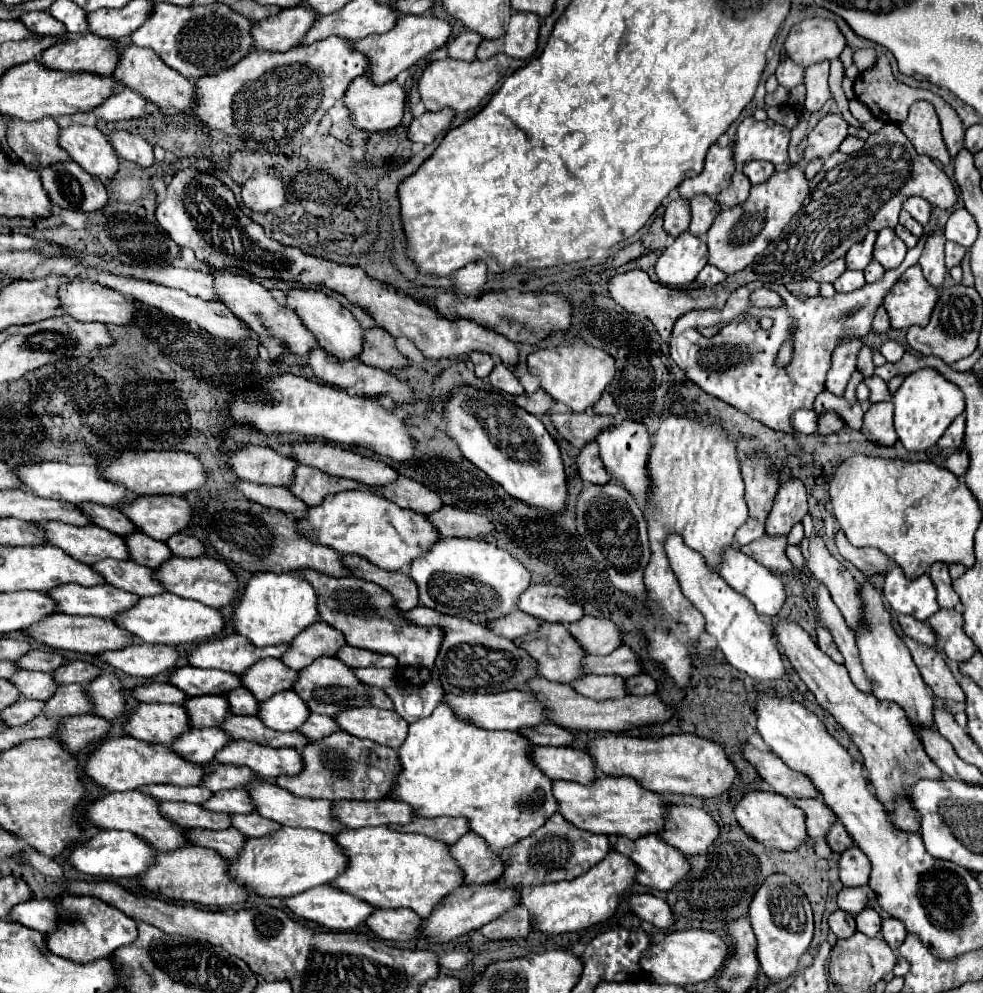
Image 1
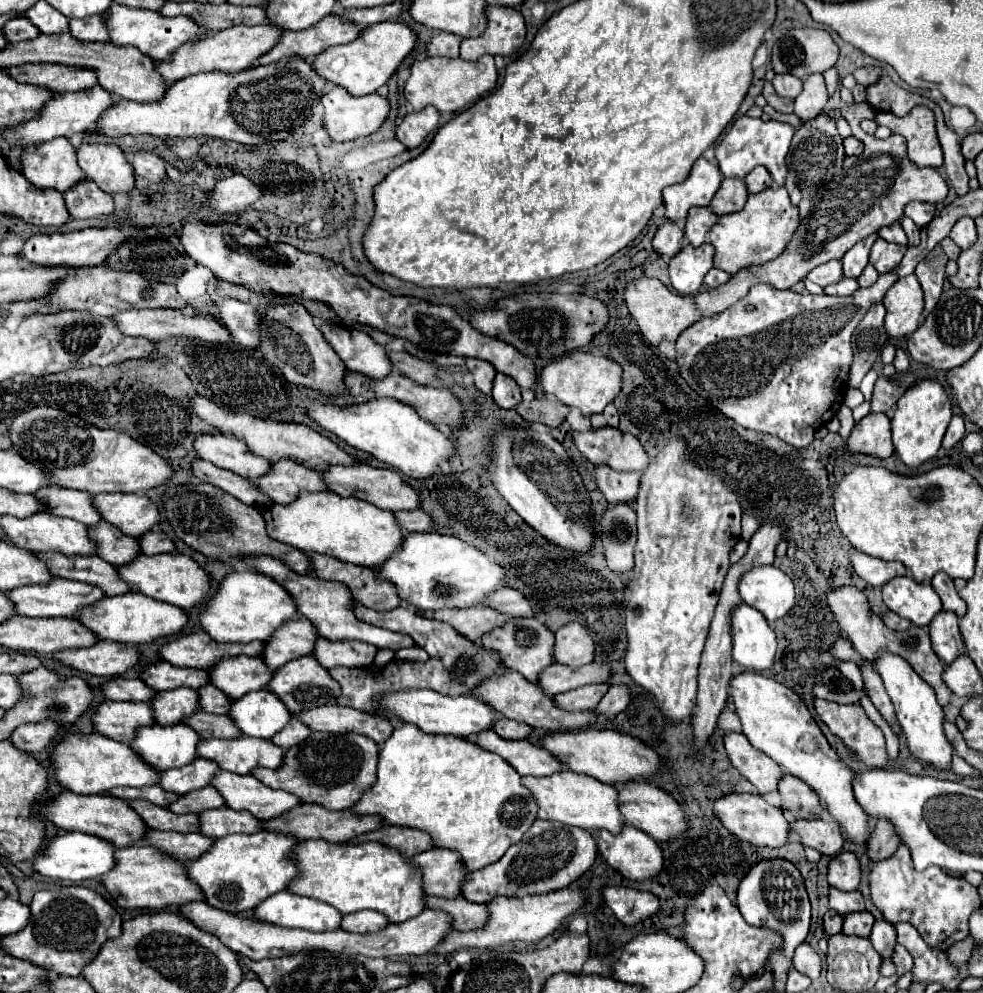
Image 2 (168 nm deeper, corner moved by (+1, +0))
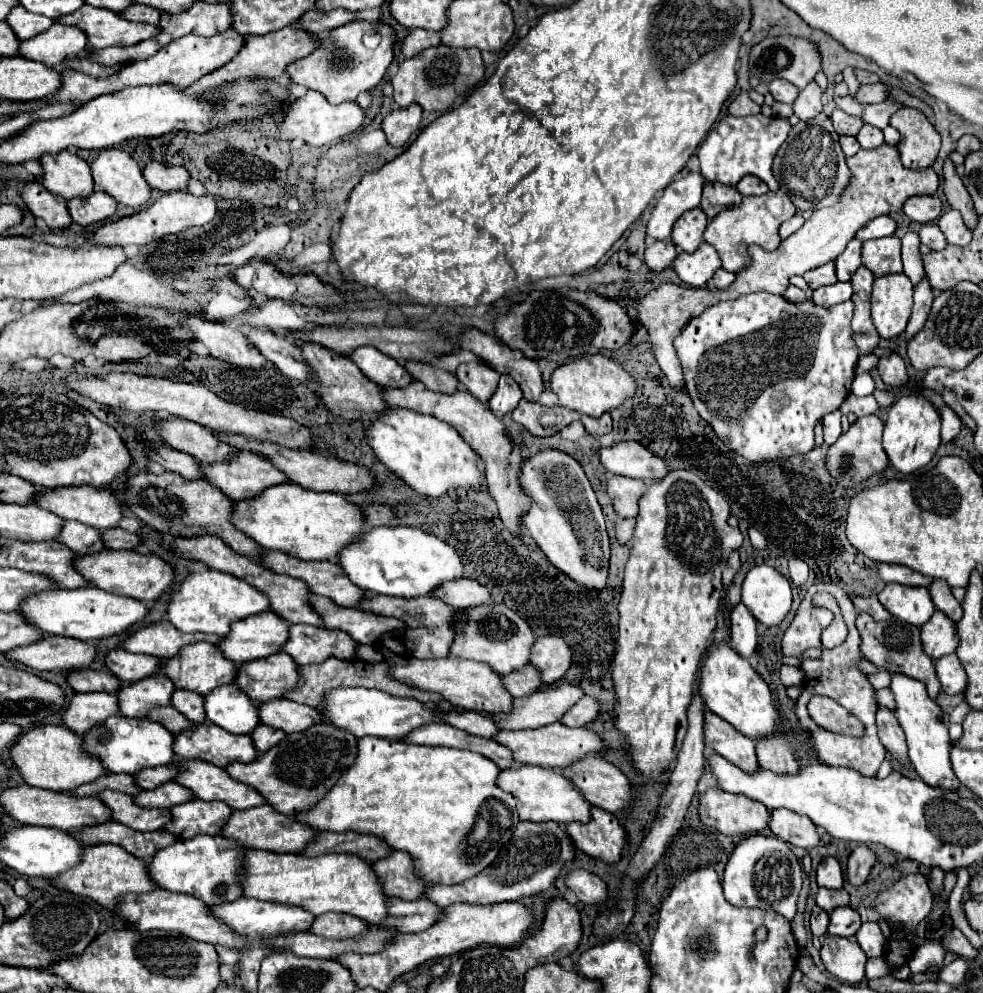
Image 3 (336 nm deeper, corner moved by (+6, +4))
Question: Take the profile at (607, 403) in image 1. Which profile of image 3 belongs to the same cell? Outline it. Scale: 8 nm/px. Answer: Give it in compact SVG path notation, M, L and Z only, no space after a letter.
M609 413L601 415L601 417L589 417L589 415L581 415L581 423L587 429L589 435L605 435L611 431L611 417Z

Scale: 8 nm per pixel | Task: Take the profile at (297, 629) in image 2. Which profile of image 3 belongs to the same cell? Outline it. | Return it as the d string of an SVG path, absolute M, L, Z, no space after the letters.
M263 611L259 615L251 615L245 617L241 621L235 621L229 629L229 633L215 645L229 661L243 665L245 661L253 661L253 659L261 659L267 655L273 655L277 651L281 651L281 647L285 645L289 635L289 627L285 625L283 619L275 617L273 611Z

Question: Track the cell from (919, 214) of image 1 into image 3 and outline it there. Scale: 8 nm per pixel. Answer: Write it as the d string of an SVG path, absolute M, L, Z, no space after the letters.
M915 195L903 205L905 215L917 223L931 223L941 215L941 201L937 195Z

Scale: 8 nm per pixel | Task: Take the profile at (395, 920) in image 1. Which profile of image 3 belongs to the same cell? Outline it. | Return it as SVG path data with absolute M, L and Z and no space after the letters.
M325 913L313 919L313 925L309 927L311 933L323 937L323 939L347 939L347 937L359 937L367 931L365 921L357 921L357 917L345 917L343 913Z

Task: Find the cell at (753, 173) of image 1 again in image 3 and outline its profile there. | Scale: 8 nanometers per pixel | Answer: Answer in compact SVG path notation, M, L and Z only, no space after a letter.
M743 177L737 183L737 191L741 195L745 195L745 197L747 195L765 195L769 191L769 187L761 179L757 179L757 177Z

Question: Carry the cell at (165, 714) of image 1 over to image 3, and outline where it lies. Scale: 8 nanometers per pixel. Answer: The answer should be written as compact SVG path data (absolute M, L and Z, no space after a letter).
M75 693L63 713L63 725L81 735L113 713L119 713L113 693Z

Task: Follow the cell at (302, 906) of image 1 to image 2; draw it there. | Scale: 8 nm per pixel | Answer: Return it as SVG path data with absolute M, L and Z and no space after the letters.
M282 891L262 901L256 907L256 917L282 927L322 933L340 929L344 915L336 907L318 899Z

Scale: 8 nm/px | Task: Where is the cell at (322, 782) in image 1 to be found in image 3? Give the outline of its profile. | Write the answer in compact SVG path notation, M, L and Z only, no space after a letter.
M313 725L301 733L287 735L281 743L277 743L267 753L257 755L251 763L231 763L225 771L239 783L253 787L275 811L293 817L309 807L313 807L323 793L327 793L343 769L355 761L357 755L357 739L351 733L341 729L333 729L333 725Z

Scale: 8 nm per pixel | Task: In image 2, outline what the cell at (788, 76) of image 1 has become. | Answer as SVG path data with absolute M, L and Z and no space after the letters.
M778 73L772 81L776 93L780 97L790 97L790 99L796 99L798 93L802 91L802 79L798 79L796 75L792 73Z

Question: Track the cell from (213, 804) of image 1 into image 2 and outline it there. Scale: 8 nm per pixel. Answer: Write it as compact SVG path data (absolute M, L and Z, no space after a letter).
M208 785L206 789L182 795L182 801L170 805L168 809L172 809L174 813L202 813L206 809L220 809L224 805L226 805L224 797L212 785Z

